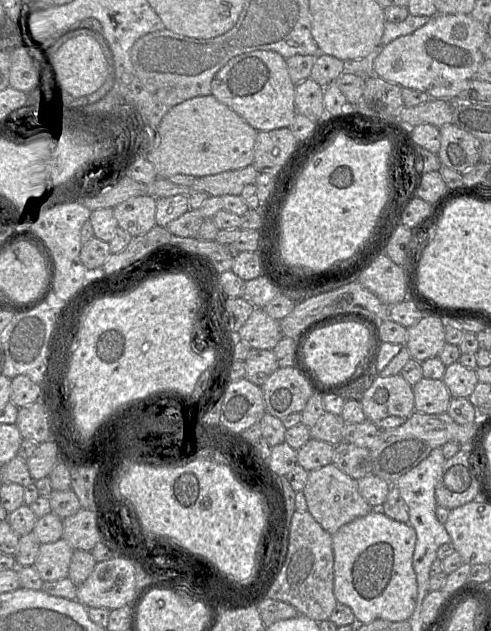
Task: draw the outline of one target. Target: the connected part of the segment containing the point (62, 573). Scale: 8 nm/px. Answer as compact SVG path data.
M65 539L40 545L33 564L43 581L55 581L68 577L74 548Z

